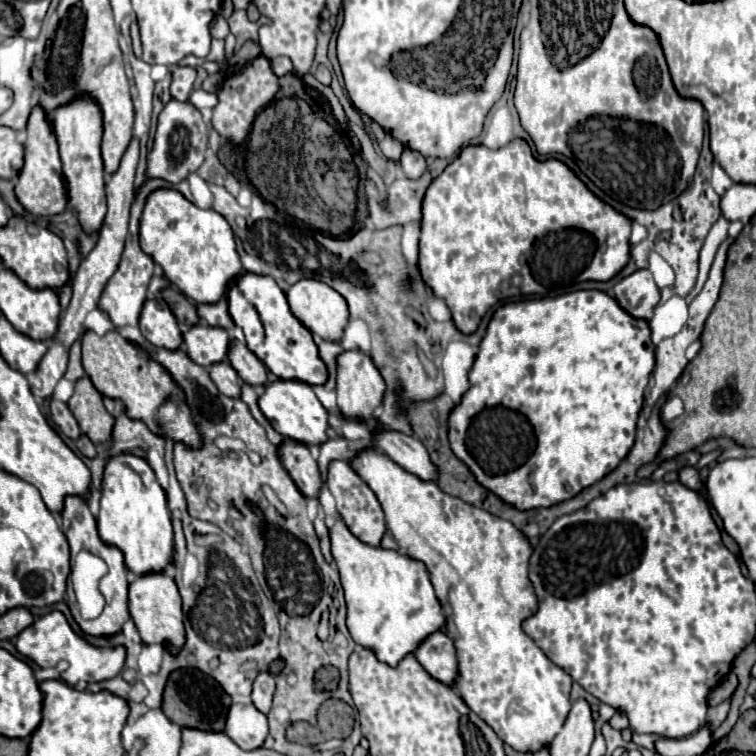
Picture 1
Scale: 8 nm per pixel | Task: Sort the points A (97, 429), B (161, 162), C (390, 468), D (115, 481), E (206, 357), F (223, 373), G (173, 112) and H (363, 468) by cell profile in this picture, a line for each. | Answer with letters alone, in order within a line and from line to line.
A
B G
C H
D
E
F

